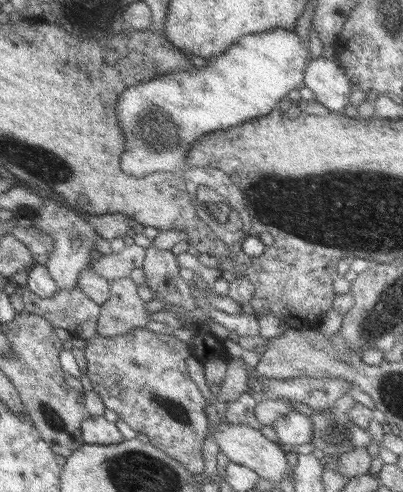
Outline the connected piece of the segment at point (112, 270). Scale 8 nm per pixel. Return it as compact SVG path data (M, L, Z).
M132 244L125 246L122 252L103 255L94 265L86 266L86 270L96 272L106 281L118 280L118 278L128 277L130 272L136 268L142 269L146 250L142 246Z

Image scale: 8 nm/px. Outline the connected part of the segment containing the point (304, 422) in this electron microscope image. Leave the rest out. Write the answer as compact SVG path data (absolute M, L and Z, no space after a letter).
M290 411L280 416L273 422L274 430L278 434L278 444L284 447L291 444L293 447L298 444L308 444L313 437L313 422L308 415L297 411Z

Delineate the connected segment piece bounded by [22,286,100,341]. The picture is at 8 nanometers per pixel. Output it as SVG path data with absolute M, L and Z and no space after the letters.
M78 286L72 291L57 290L54 297L36 296L25 288L24 311L45 318L55 328L64 328L85 341L97 335L100 305L90 300Z

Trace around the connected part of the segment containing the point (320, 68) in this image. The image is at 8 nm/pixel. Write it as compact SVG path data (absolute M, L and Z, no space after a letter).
M326 57L308 61L303 83L314 93L314 100L332 112L343 112L349 102L351 82L337 61Z

